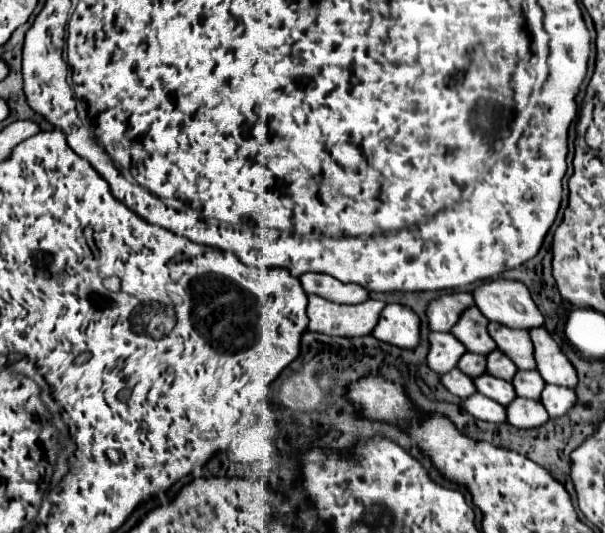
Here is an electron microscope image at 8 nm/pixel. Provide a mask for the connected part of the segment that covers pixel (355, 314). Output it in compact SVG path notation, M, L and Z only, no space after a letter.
M308 296L308 330L330 336L366 336L376 326L384 306L380 300L346 306L320 296Z

